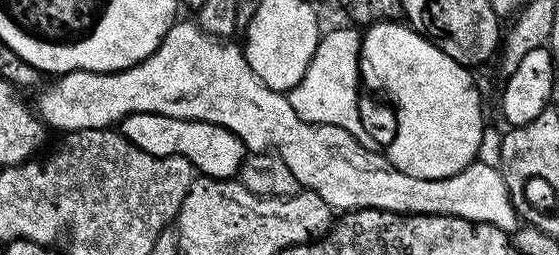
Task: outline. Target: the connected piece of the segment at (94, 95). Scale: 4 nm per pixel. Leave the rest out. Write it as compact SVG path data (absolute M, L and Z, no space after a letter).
M176 21L171 24L170 29L165 33L165 37L161 41L159 48L152 53L148 59L143 59L139 63L135 63L131 67L125 68L123 71L69 71L66 75L60 75L54 80L52 87L47 87L39 96L36 97L35 103L33 99L33 107L40 119L48 128L56 127L59 133L68 131L80 131L81 129L111 129L118 125L127 115L133 113L161 113L169 117L177 117L178 119L196 119L197 121L205 121L213 125L221 125L225 129L229 129L240 141L243 142L244 148L248 152L271 152L277 158L289 167L290 172L299 182L300 188L304 191L312 191L317 193L317 197L321 197L321 201L325 201L336 212L342 213L345 211L360 211L361 209L381 209L382 211L392 211L394 215L452 215L453 217L461 217L469 221L477 221L478 223L488 223L497 229L514 233L519 230L521 220L519 214L515 212L515 206L511 200L505 181L503 180L502 170L498 166L490 167L487 163L476 161L469 164L465 169L461 169L461 173L457 173L453 177L441 177L440 179L422 179L421 177L409 177L409 173L401 173L391 164L390 159L386 154L375 152L375 149L368 149L363 146L352 135L345 133L345 129L341 129L337 125L321 125L320 123L306 123L301 117L297 117L297 113L293 109L290 98L282 91L274 91L269 89L269 85L265 85L265 81L261 81L261 77L257 77L257 73L253 73L253 69L247 64L247 59L244 57L242 50L238 46L235 47L231 41L224 41L222 38L214 35L208 35L198 22L182 23Z

